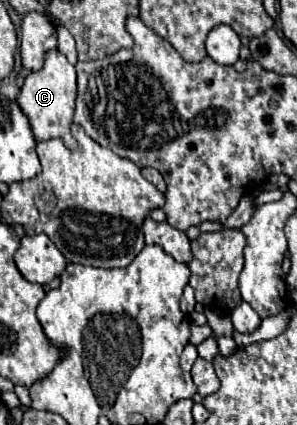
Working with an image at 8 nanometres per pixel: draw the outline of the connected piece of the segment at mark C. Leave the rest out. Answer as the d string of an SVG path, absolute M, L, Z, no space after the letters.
M52 49L44 55L44 67L24 79L22 91L18 95L18 105L30 121L36 141L60 137L68 149L74 149L76 141L70 133L74 99L76 99L76 69L74 65L68 63L68 59L58 49Z

